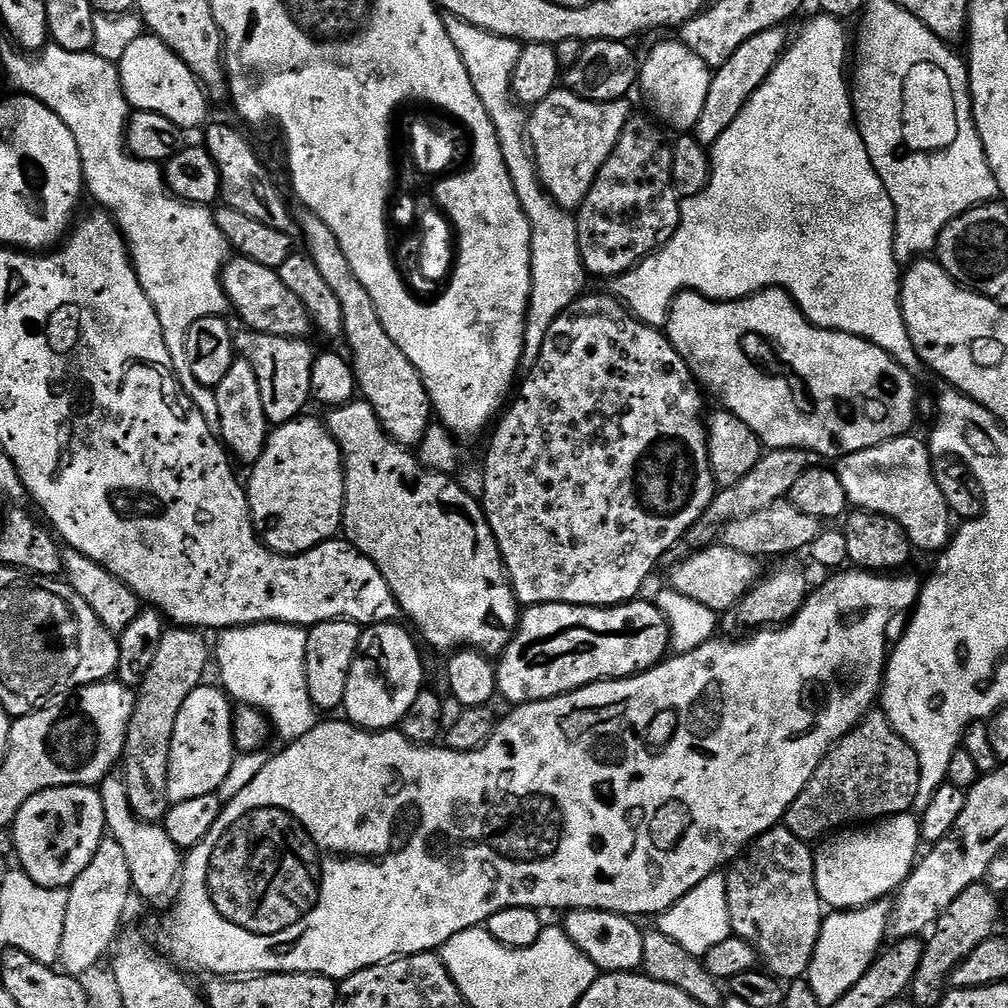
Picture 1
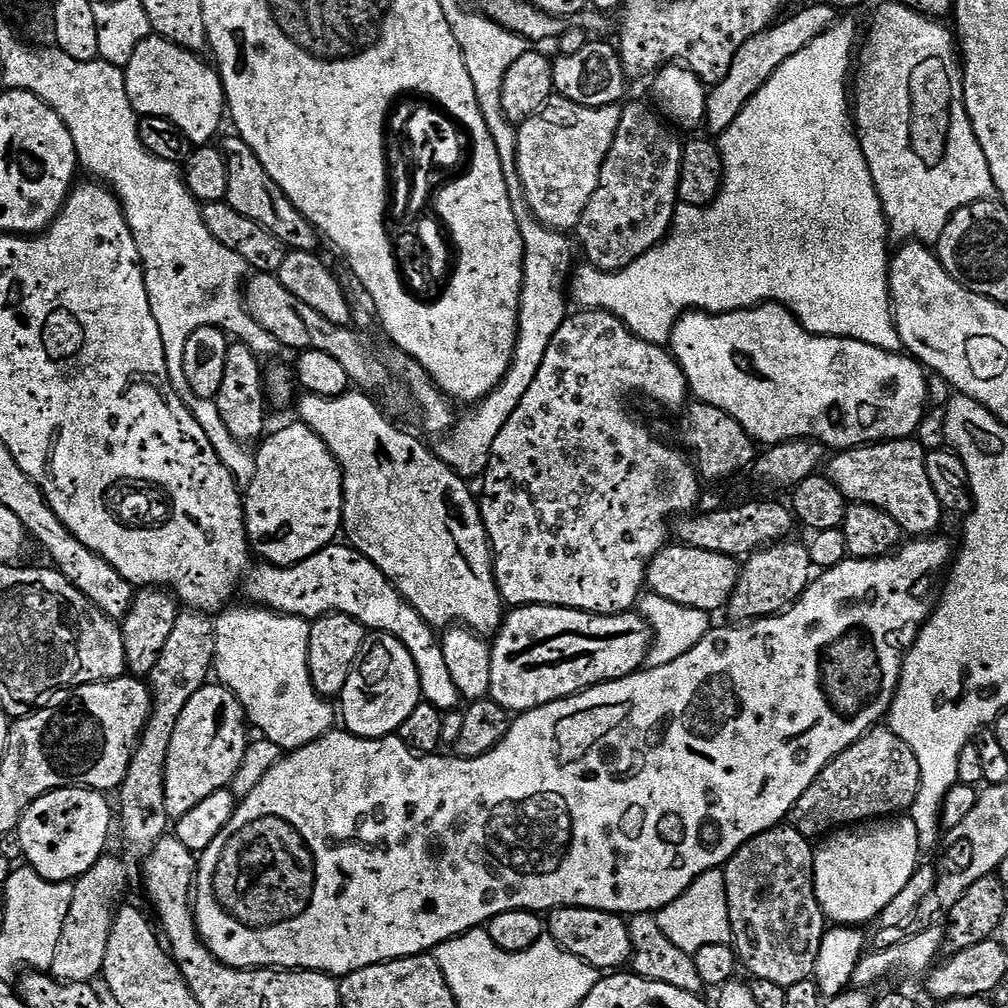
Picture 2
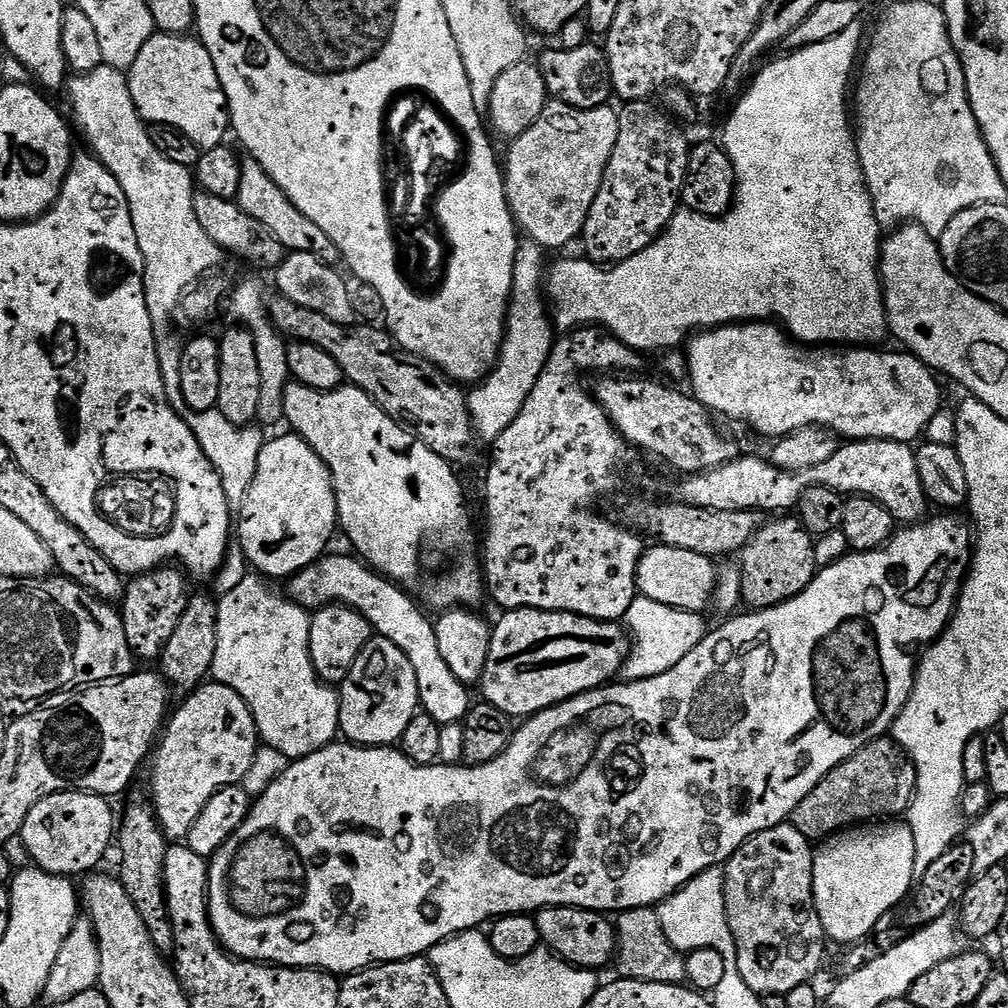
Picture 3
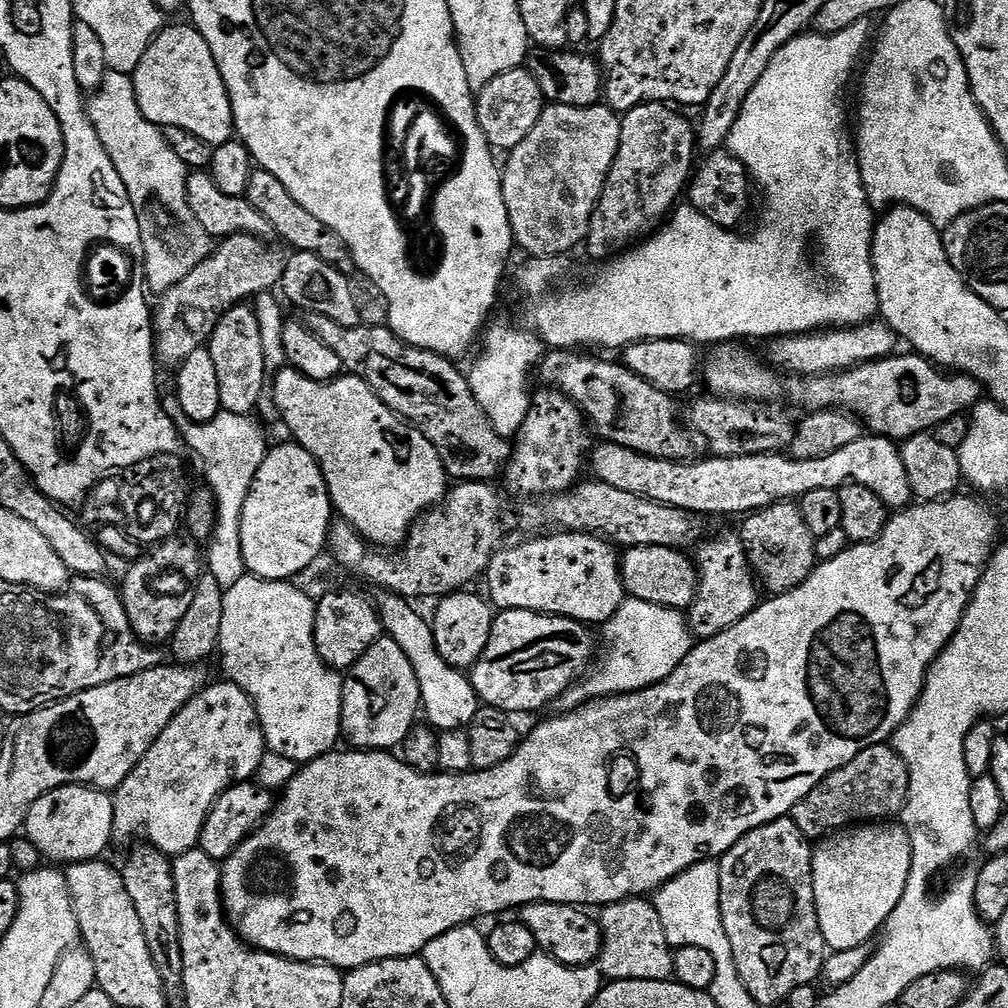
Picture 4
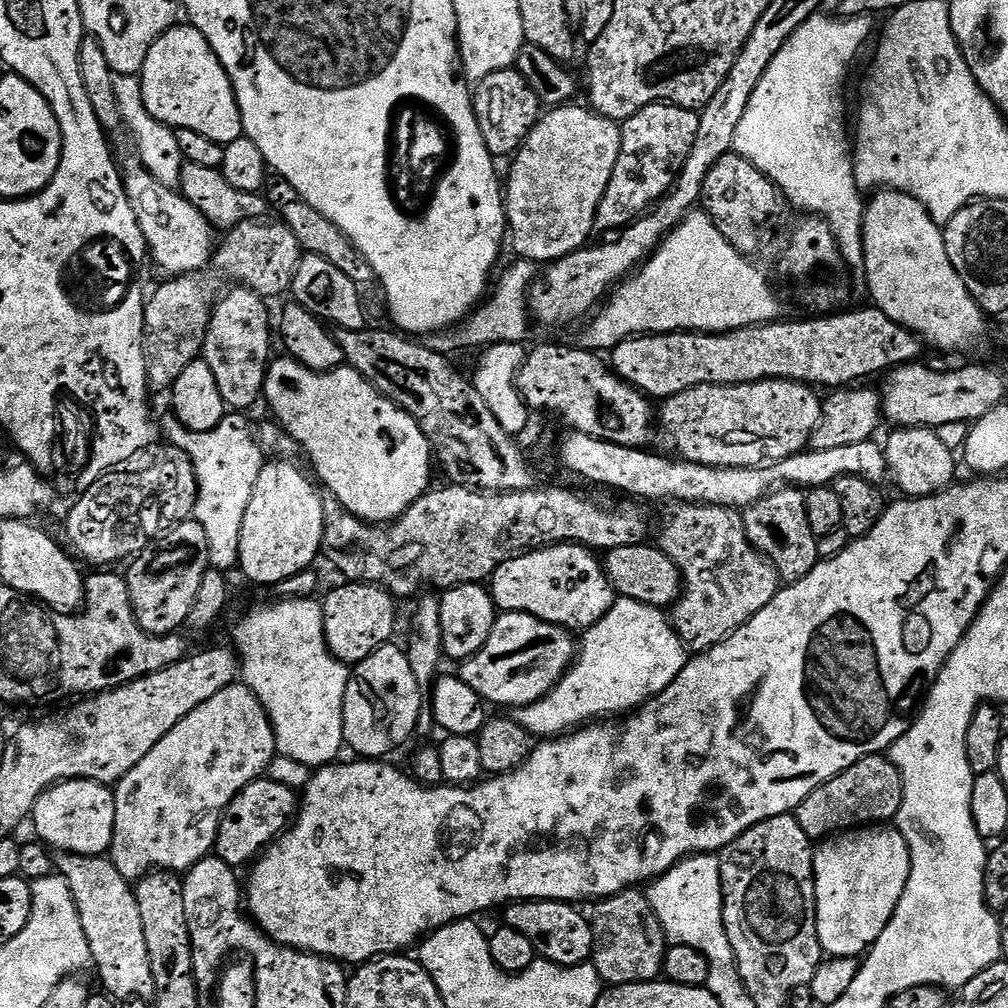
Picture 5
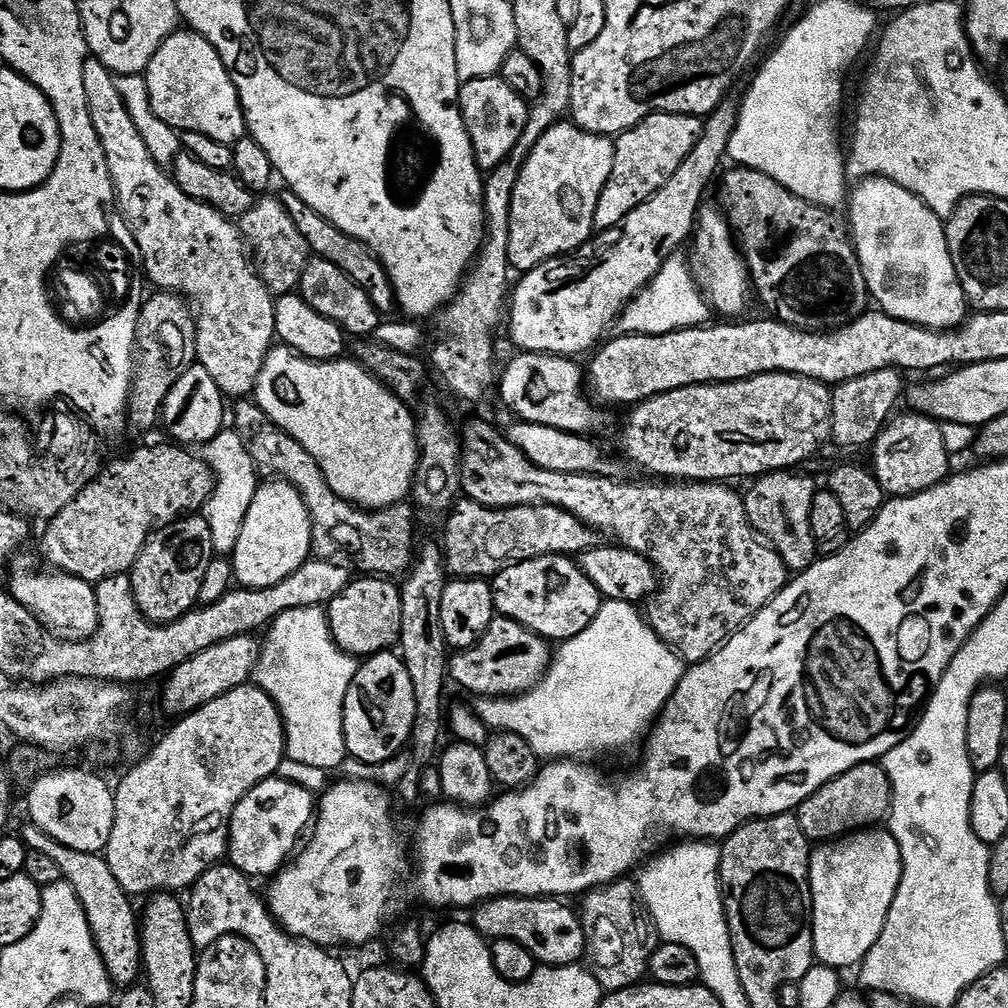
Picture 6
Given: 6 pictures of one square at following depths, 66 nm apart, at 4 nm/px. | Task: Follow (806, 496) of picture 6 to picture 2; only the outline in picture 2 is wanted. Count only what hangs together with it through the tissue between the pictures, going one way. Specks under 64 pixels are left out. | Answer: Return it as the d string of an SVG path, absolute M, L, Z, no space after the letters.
M789 538L769 544L743 561L734 594L728 600L726 615L732 619L729 621L751 622L778 616L800 599L814 579L814 569L807 543L795 544L794 541Z

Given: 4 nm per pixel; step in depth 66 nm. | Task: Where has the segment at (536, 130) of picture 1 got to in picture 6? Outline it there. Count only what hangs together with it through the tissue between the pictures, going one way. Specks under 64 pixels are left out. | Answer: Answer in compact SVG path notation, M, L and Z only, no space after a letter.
M561 122L556 124L550 130L546 130L546 134L542 134L542 138L538 138L534 150L530 150L530 154L518 174L518 186L514 186L514 198L510 202L510 222L508 223L508 229L510 230L510 254L508 255L508 263L515 271L517 268L517 273L523 274L534 270L539 264L545 264L548 260L553 260L556 256L567 256L593 239L594 210L598 210L598 198L602 198L602 190L610 178L610 170L614 170L615 153L616 145L609 137L588 132L584 128L580 128L575 122Z

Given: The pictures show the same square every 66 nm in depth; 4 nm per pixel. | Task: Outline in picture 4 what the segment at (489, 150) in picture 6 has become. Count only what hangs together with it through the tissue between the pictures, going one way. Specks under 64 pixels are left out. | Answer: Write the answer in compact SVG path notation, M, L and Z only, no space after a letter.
M524 66L506 70L506 74L498 74L498 78L491 80L485 88L479 89L475 101L478 126L482 130L482 134L486 134L489 144L496 150L516 148L518 142L522 142L522 138L526 138L526 134L530 134L530 130L534 130L534 125L538 122L538 118L542 118L546 107L542 86L538 86L538 82L534 82L534 74L530 74L527 67Z

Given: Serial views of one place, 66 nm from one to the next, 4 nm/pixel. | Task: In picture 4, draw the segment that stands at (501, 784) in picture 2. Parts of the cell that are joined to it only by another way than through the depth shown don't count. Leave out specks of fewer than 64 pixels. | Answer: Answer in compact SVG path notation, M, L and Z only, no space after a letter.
M953 494L943 502L916 502L903 510L897 511L889 519L888 525L882 530L879 540L871 540L868 544L852 544L845 552L838 554L838 558L817 563L816 568L810 574L810 578L806 578L806 582L802 582L802 586L768 598L772 600L765 599L756 605L756 609L751 614L746 618L742 618L742 622L730 626L730 630L726 630L709 640L699 641L692 647L690 654L686 654L684 661L676 667L674 674L670 674L670 678L666 678L660 684L652 684L649 688L643 688L637 692L627 692L622 696L602 696L599 700L589 700L588 703L581 704L578 708L563 711L562 716L552 716L549 720L542 721L529 736L527 733L521 739L514 755L498 766L487 768L481 772L473 770L462 774L454 774L453 776L448 772L442 771L419 772L404 763L399 755L393 754L388 750L347 750L348 752L333 750L325 756L319 756L316 760L311 760L311 762L303 765L296 771L292 781L279 793L278 799L274 804L274 811L266 817L264 823L246 837L229 854L227 860L223 861L220 869L220 893L224 897L224 912L228 915L229 924L235 928L237 935L244 943L252 945L253 948L259 948L261 952L273 952L276 956L285 956L287 960L323 962L331 964L334 968L351 970L353 968L361 968L367 964L373 964L379 960L393 960L394 958L415 956L423 953L424 947L430 942L434 942L434 938L438 938L455 928L471 925L473 922L476 922L479 916L492 916L495 912L506 911L507 908L519 910L525 904L575 904L577 906L596 904L595 906L603 906L629 898L644 898L659 890L667 880L673 880L674 877L682 874L686 869L696 867L701 860L716 860L724 856L750 830L775 820L785 819L792 809L796 807L796 804L802 802L802 798L806 798L806 794L810 794L810 790L814 790L814 786L818 786L831 772L846 766L846 762L850 762L850 758L858 758L858 754L862 754L862 750L891 741L895 737L897 730L908 721L908 716L912 713L912 707L920 700L920 695L924 689L924 680L928 676L928 669L931 668L932 663L940 655L940 651L950 642L950 638L954 638L954 634L964 617L964 611L967 610L968 604L972 601L972 594L982 578L984 566L989 558L992 557L998 543L998 537L1001 535L1001 533L999 534L1000 524L996 521L996 516L986 505L979 504L975 500L975 498L977 499L975 495L972 495L973 497L960 495Z

